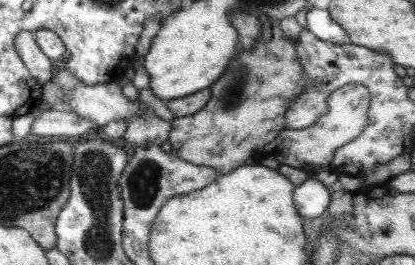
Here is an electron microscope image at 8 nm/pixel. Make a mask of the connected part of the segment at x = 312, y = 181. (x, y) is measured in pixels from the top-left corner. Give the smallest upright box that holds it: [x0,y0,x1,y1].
[295,177,331,217]

